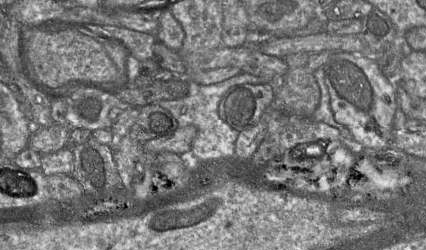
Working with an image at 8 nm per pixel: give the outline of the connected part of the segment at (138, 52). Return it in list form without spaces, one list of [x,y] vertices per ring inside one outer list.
[[[89,24],[89,27],[94,32],[123,40],[131,55],[139,61],[153,59],[153,48],[157,41],[154,34],[111,25]]]

